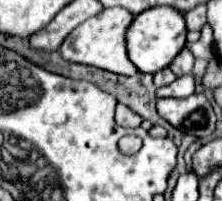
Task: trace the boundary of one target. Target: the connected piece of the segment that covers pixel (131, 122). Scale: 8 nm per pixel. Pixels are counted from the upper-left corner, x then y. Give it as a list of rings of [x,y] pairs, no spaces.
[[[117,105],[117,113],[115,113],[115,121],[121,125],[121,127],[139,127],[141,125],[141,117],[131,111],[127,105]]]

